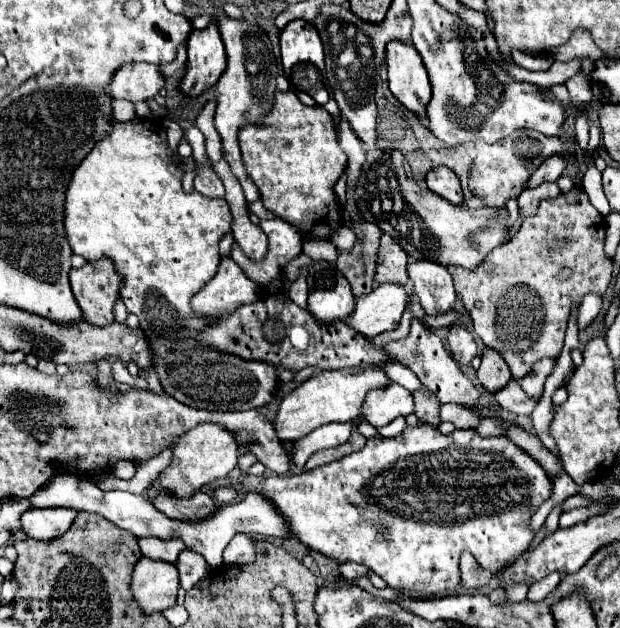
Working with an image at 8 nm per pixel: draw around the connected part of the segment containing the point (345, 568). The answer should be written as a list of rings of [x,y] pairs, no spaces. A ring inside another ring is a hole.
[[[346,562],[346,564],[340,564],[338,566],[338,574],[346,580],[354,580],[354,578],[360,578],[360,576],[368,576],[368,568],[362,566],[362,564],[354,564],[354,562]]]

